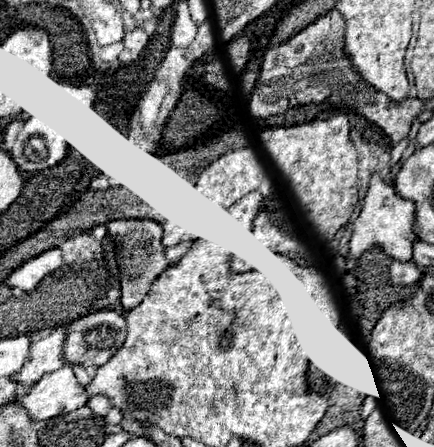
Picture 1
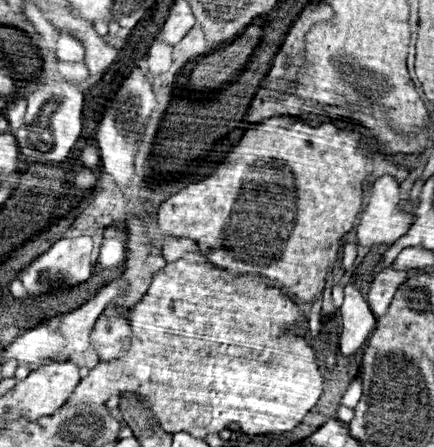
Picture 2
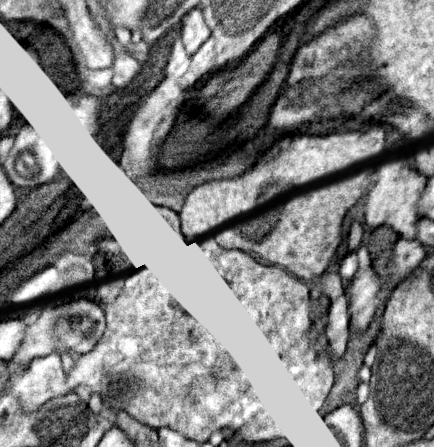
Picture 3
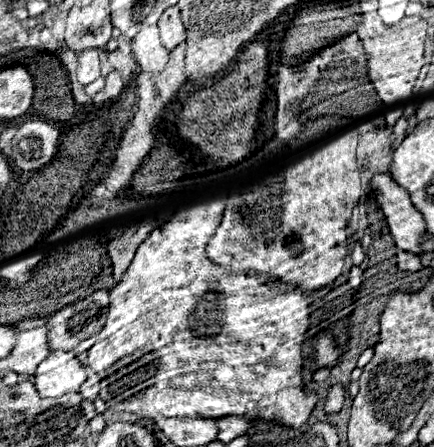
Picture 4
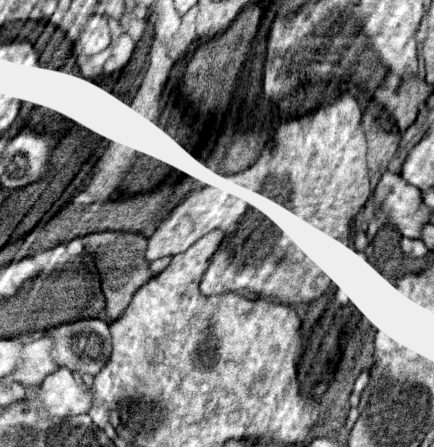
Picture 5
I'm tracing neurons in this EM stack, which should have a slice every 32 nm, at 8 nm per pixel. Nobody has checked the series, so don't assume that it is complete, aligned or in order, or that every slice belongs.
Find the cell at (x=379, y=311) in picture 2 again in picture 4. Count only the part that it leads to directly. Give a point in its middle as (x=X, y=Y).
(x=411, y=263)

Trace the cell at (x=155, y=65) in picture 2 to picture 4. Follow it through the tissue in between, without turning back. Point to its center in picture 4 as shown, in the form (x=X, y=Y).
(x=146, y=49)

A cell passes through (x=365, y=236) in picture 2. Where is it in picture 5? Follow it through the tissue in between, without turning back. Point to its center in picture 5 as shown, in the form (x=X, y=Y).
(x=397, y=199)

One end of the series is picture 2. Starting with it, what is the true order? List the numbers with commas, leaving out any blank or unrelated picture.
2, 3, 1, 5, 4

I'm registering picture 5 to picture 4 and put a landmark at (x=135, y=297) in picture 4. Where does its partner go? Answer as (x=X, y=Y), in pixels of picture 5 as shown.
(x=139, y=338)

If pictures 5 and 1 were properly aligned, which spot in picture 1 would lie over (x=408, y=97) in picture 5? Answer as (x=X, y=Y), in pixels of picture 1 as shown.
(x=400, y=111)

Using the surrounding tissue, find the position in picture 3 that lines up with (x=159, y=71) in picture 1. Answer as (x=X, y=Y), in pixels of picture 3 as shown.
(x=153, y=99)

